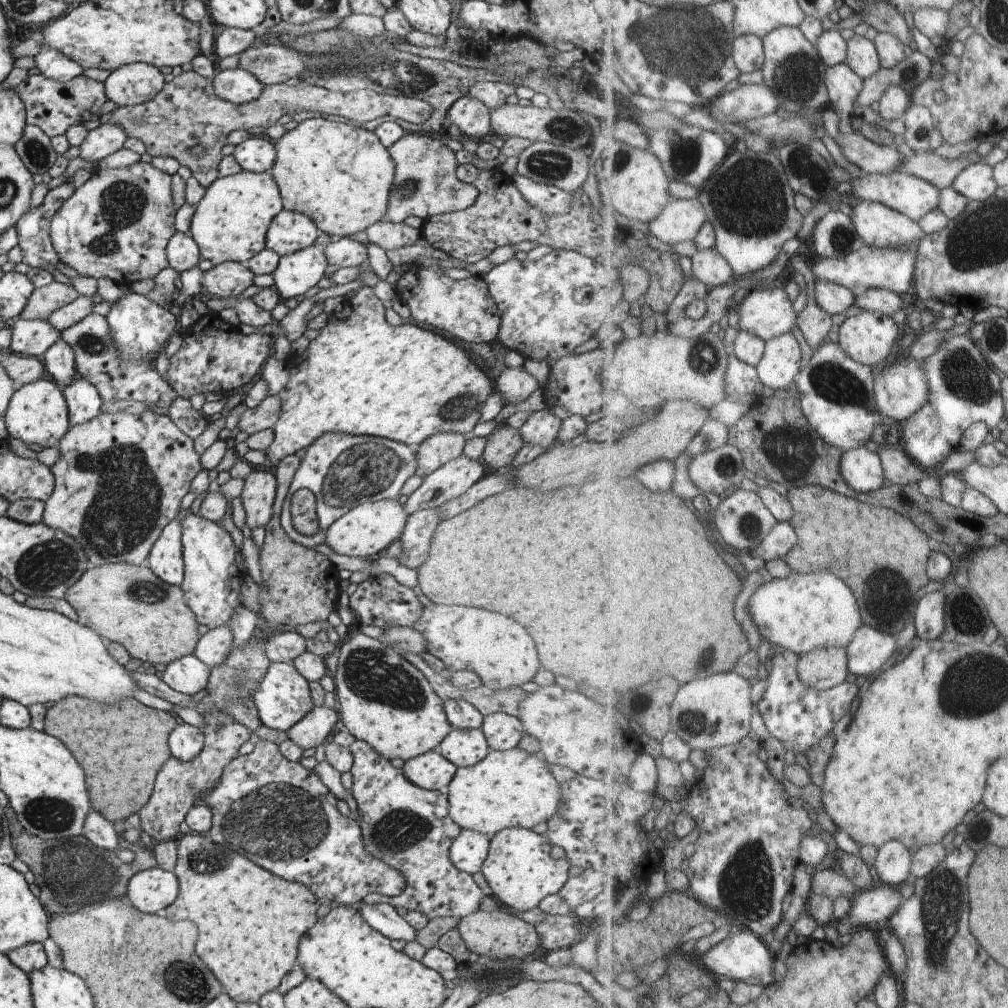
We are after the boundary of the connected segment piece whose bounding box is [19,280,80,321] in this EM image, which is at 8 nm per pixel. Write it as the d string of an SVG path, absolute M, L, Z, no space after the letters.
M54 280L49 285L34 289L19 317L24 320L46 321L51 312L74 302L79 296L72 285Z

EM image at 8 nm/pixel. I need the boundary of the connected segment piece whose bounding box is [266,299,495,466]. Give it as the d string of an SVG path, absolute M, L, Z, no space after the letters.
M349 299L342 301L339 311L330 314L326 326L314 340L310 341L308 349L305 350L304 354L302 356L294 355L288 358L286 362L290 378L288 384L278 394L283 400L281 415L273 428L275 434L274 442L266 449L268 461L272 466L276 466L285 456L295 455L300 448L308 448L312 442L325 432L382 437L407 444L408 446L419 445L430 435L438 433L464 433L465 435L471 435L474 426L479 423L482 405L495 390L495 385L488 378L488 374L483 372L470 359L464 348L456 346L454 342L441 335L424 331L410 323L396 326L389 325L382 314L380 316L376 314L376 320L374 320L370 314L366 316L366 312L362 308L354 308L354 302L351 302Z

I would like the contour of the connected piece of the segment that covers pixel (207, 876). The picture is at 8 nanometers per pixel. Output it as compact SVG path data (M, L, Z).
M185 834L177 840L178 860L173 873L179 882L174 902L166 907L169 921L192 921L199 930L195 944L198 958L218 979L224 992L235 1003L257 1003L263 994L276 991L286 973L296 965L300 937L318 922L319 904L304 884L280 878L249 858L215 843L208 834Z

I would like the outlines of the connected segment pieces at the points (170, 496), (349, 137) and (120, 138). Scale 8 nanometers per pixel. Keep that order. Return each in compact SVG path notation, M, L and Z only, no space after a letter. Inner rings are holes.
M144 411L139 414L126 413L117 414L100 412L98 416L88 422L74 425L67 430L60 443L59 459L51 466L52 474L55 478L55 487L45 502L42 522L53 529L63 530L68 536L75 538L86 551L91 567L99 567L108 563L130 563L131 565L146 564L147 556L154 542L158 540L164 527L178 516L178 508L184 495L190 490L190 483L201 467L200 457L194 449L193 439L188 437L168 415L157 415L152 411Z
M314 117L302 121L294 130L286 131L274 144L276 160L269 171L280 189L284 209L305 214L314 221L317 228L333 239L352 236L385 220L395 175L395 162L374 131Z
M102 123L87 132L84 142L79 146L79 157L88 162L101 161L123 148L128 137L123 126Z

